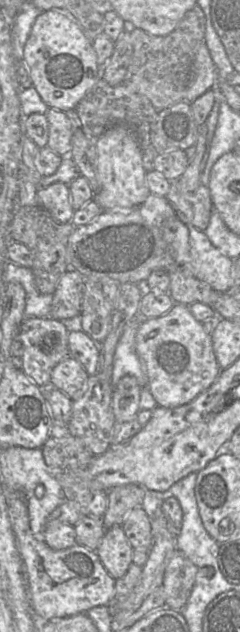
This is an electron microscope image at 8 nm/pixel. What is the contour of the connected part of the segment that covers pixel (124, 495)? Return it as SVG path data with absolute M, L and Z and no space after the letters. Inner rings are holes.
M137 484L116 486L107 491L108 506L102 518L106 528L122 524L126 514L134 508L141 508L146 489Z

